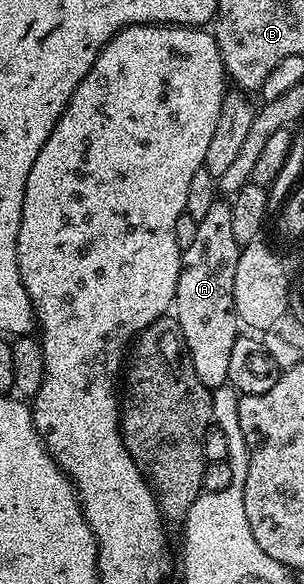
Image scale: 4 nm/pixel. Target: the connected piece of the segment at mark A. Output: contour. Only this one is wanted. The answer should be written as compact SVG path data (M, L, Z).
M228 202L210 206L210 211L196 221L196 225L198 231L194 242L182 250L180 257L174 315L178 326L182 326L182 334L190 350L190 362L194 362L194 374L198 374L198 378L211 390L228 381L230 349L238 335L234 274L238 270L242 245L234 242Z

